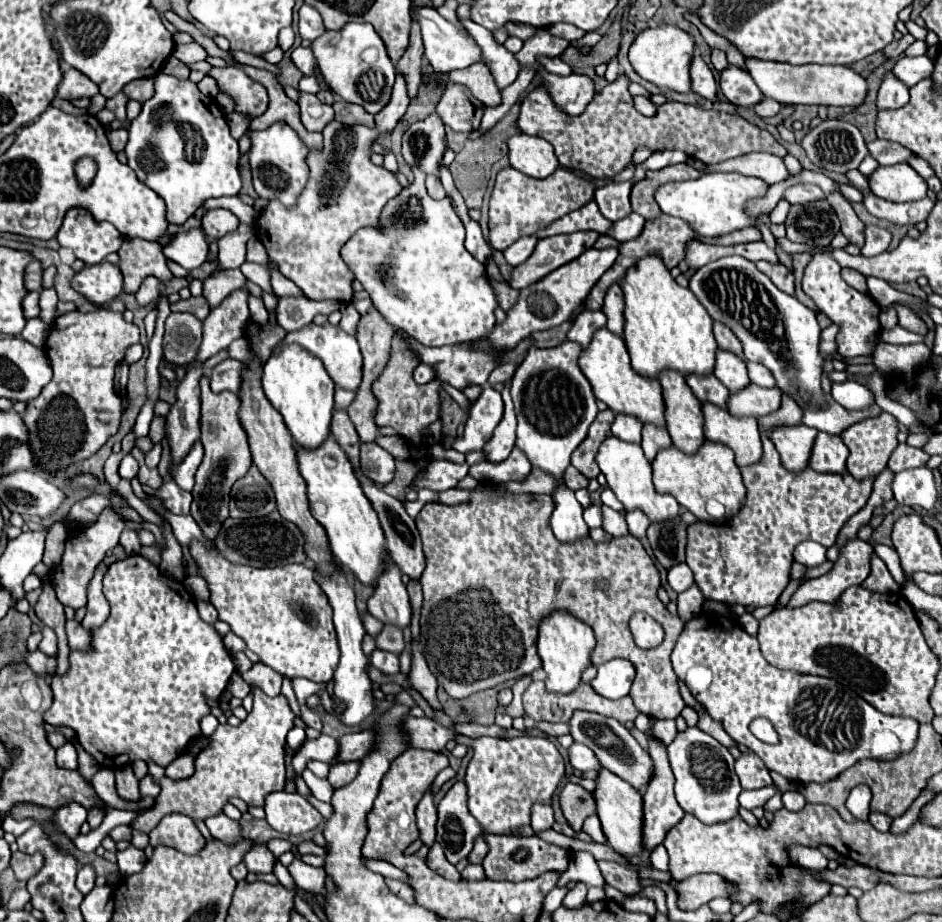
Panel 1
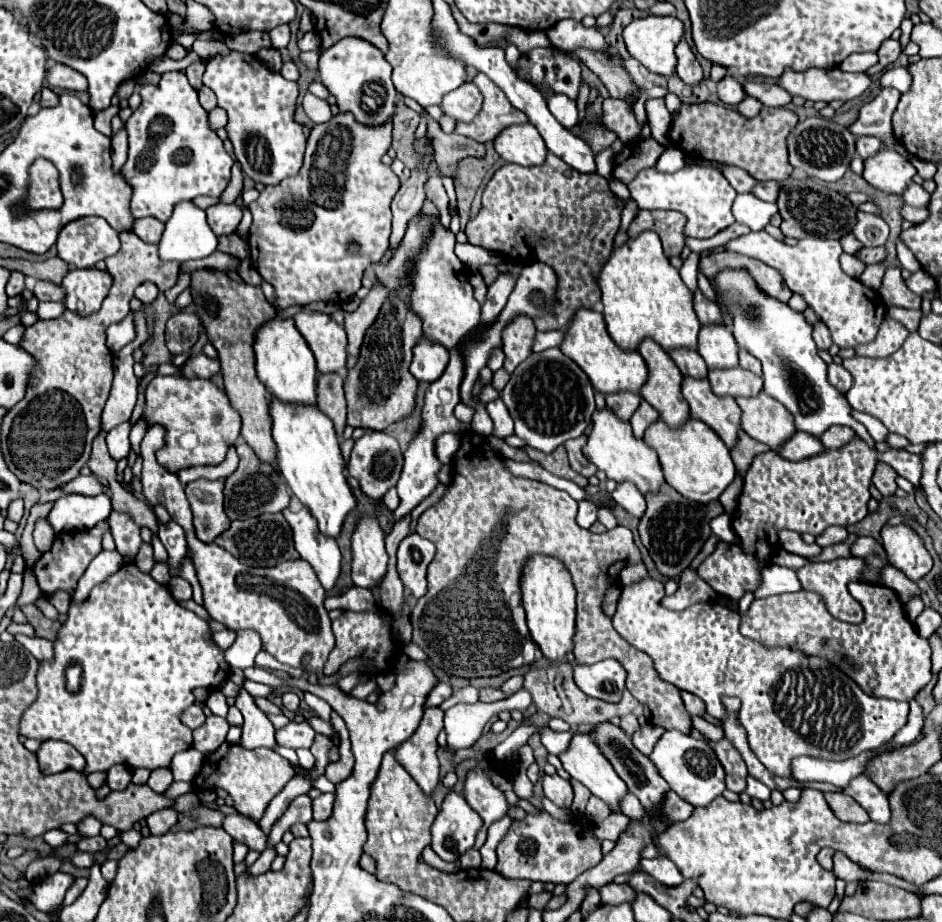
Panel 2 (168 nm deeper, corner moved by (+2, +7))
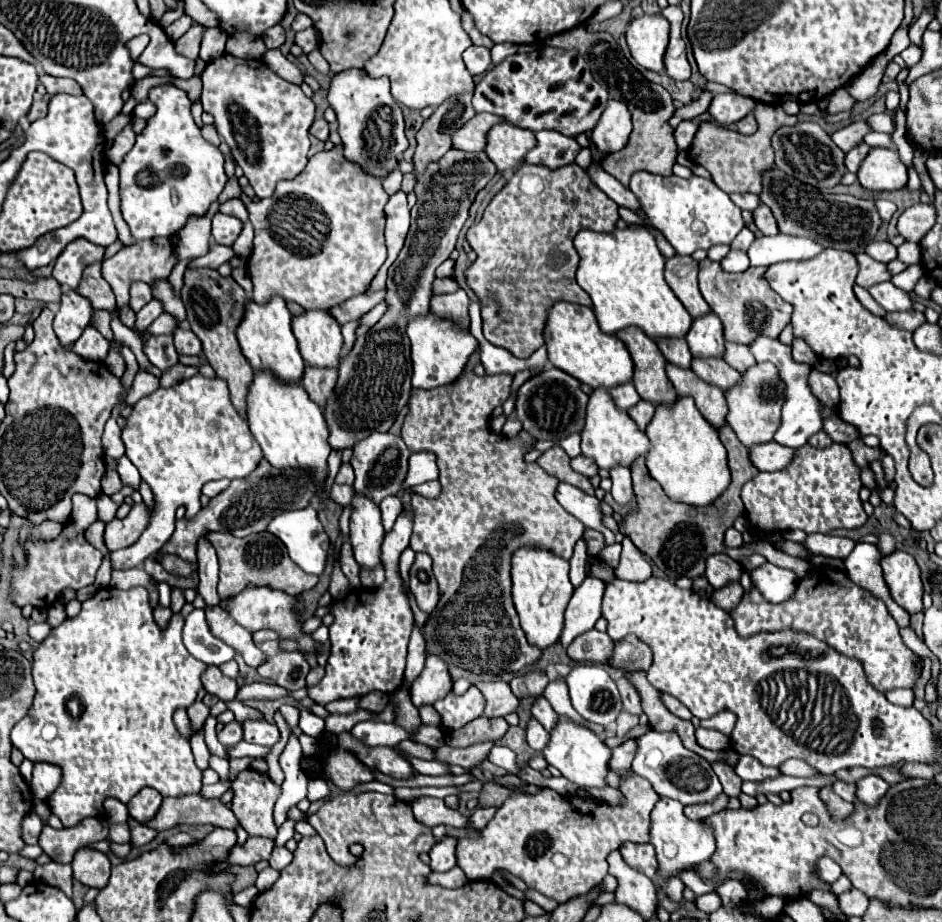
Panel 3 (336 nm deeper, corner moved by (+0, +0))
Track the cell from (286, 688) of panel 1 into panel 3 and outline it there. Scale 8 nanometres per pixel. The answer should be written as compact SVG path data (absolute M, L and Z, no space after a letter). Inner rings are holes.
M418 798L412 802L412 812L414 812L414 818L428 826L428 828L434 828L434 826L452 826L452 828L464 828L468 818L462 816L458 810L450 810L446 808L444 800L438 800L438 798Z

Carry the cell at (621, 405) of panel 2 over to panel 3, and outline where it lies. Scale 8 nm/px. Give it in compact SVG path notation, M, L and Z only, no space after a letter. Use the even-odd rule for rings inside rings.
M626 382L626 384L622 384L622 386L614 386L614 388L610 388L610 394L612 394L614 402L618 404L618 408L622 408L622 410L632 408L632 406L640 400L636 388L634 388L630 382Z

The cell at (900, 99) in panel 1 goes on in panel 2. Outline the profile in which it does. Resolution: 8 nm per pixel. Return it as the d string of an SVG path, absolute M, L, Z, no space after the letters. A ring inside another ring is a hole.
M882 89L878 93L878 97L874 97L870 103L866 103L860 109L860 117L854 125L850 125L848 129L860 137L860 135L874 135L880 137L884 147L888 149L896 149L898 153L902 153L906 159L910 159L910 153L898 143L898 139L892 133L892 113L896 111L896 105L900 101L900 93L896 93L896 89Z

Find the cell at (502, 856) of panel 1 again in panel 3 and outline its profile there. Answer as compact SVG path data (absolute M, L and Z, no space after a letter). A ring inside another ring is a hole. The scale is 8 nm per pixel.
M629 739L622 746L612 748L610 770L620 776L618 790L622 794L618 804L560 796L550 788L542 788L532 796L510 796L482 828L478 838L458 840L458 866L469 880L490 880L492 872L502 868L558 902L586 894L608 874L606 856L612 850L618 850L626 840L636 844L650 842L650 812L660 796L646 778L636 776L628 766L636 748L637 739Z

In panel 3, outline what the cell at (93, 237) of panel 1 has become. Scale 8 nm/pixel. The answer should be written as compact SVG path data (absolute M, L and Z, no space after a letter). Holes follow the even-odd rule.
M76 240L74 244L68 244L66 252L62 252L62 258L56 260L52 276L60 286L76 290L84 268L92 262L102 262L102 258L104 248L98 248L88 240Z

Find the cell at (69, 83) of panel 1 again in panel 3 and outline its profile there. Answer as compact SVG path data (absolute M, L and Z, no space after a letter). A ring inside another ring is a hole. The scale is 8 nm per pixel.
M44 74L40 78L40 82L46 86L48 94L52 94L52 96L54 94L76 94L76 96L82 94L82 88L78 88L78 84L70 78L54 78L54 76Z

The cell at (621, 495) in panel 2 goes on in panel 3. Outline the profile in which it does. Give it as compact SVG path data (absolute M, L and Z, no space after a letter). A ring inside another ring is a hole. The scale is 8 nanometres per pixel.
M614 466L610 468L610 480L612 480L612 496L618 504L628 504L630 498L634 496L632 490L632 478L630 478L630 470L626 466Z

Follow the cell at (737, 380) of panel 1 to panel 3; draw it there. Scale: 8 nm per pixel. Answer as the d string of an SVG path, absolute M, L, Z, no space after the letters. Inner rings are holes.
M714 312L694 318L686 334L686 342L688 342L690 354L696 358L712 358L712 356L720 358L724 348L720 318Z

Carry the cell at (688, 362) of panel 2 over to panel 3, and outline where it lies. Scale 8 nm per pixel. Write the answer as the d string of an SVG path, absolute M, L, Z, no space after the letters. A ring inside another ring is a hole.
M662 338L662 340L656 340L656 344L668 362L680 368L690 368L692 356L688 352L688 344L684 338Z

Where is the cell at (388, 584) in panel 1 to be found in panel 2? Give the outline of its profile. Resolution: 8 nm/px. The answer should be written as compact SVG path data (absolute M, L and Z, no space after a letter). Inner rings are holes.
M364 517L352 535L352 581L358 587L376 587L388 571L384 531L376 519Z

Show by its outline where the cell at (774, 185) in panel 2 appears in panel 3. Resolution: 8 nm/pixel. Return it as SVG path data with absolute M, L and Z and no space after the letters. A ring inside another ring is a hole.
M730 194L730 200L740 208L740 210L754 210L760 200L756 194Z

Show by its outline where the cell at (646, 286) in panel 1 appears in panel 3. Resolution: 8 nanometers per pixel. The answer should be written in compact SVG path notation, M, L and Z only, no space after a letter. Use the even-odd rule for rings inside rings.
M580 230L574 238L574 248L580 256L576 280L590 294L596 320L606 334L616 334L628 326L638 326L650 338L686 336L692 318L664 280L664 256L660 254L656 238L650 230Z

